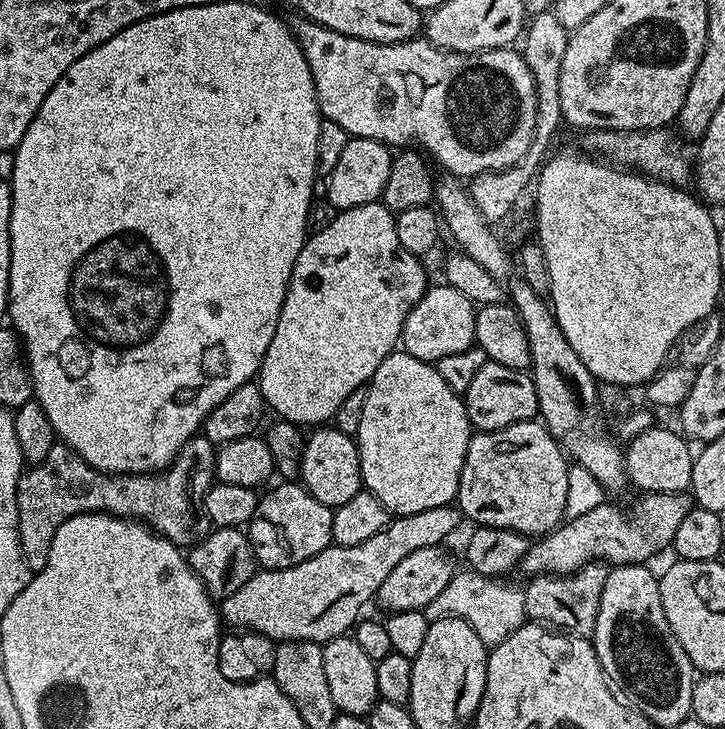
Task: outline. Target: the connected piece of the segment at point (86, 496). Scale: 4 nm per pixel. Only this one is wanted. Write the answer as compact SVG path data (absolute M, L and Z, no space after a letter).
M197 434L185 442L180 448L180 453L166 468L155 472L113 474L100 472L94 466L87 464L73 448L67 448L63 442L57 442L50 450L50 454L42 458L42 462L31 465L21 475L16 487L20 549L24 555L24 561L28 564L29 569L44 568L58 526L62 526L62 522L70 519L71 516L77 516L83 512L104 512L108 516L123 516L125 520L138 520L177 546L191 546L200 543L214 528L204 512L204 499L216 480L217 451L217 445L211 444L203 434Z

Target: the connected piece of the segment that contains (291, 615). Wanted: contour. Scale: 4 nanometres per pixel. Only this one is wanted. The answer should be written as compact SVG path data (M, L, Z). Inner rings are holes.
M447 504L434 506L434 510L421 510L419 514L406 514L389 519L383 532L374 534L374 538L366 538L366 542L358 542L358 546L341 548L329 546L314 558L306 558L306 562L298 562L289 568L266 568L258 570L246 582L230 594L219 605L218 611L225 625L233 624L233 629L257 632L266 638L277 642L285 640L309 640L318 645L325 645L328 641L339 636L351 633L354 625L361 619L364 607L373 603L376 591L390 578L390 570L402 562L414 550L423 548L438 548L445 542L444 539L459 526L462 513L459 507Z

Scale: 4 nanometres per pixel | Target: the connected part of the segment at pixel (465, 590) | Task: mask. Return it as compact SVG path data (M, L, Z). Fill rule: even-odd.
M471 570L457 571L446 582L446 587L442 589L442 594L434 598L422 611L424 617L429 620L441 620L443 616L453 616L470 626L478 638L482 638L485 648L491 650L497 648L514 630L518 630L528 620L526 614L526 598L524 588L515 588L512 584L504 584L503 579L494 576L483 576Z

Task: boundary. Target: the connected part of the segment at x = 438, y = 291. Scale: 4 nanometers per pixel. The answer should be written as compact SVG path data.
M440 282L438 286L429 287L428 291L410 310L404 323L402 337L403 351L410 353L414 358L435 362L446 358L446 354L458 354L458 350L473 347L476 335L474 322L476 321L476 308L466 298L466 294L458 294L449 284Z

